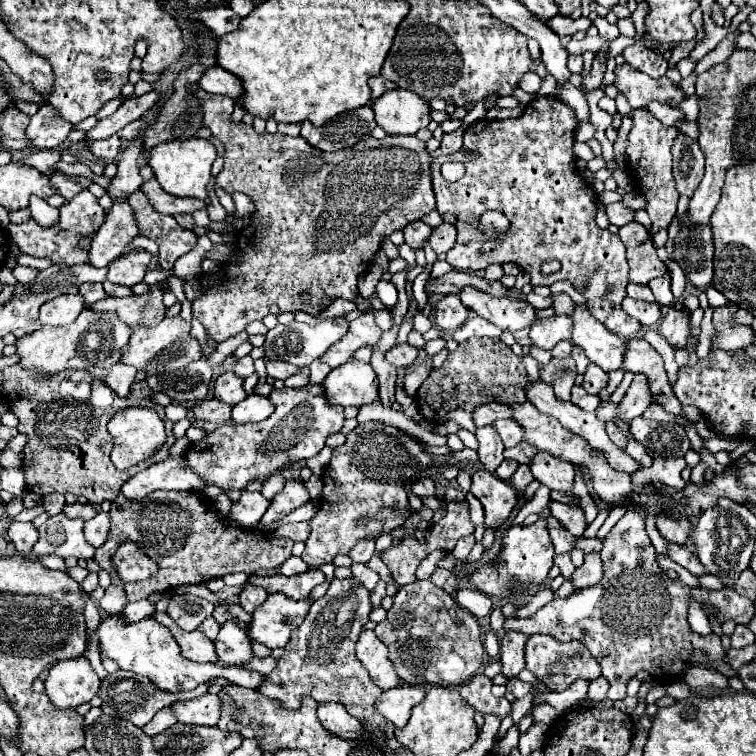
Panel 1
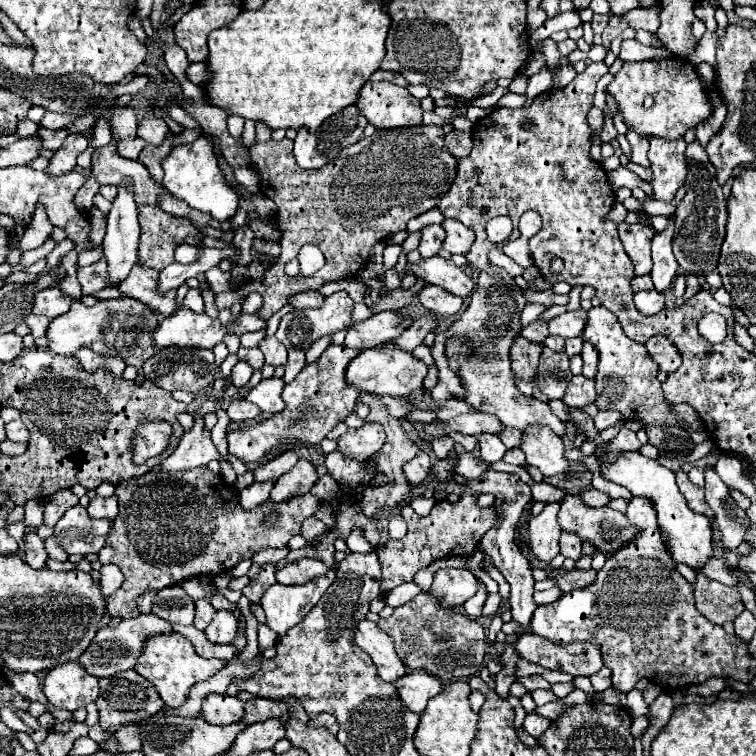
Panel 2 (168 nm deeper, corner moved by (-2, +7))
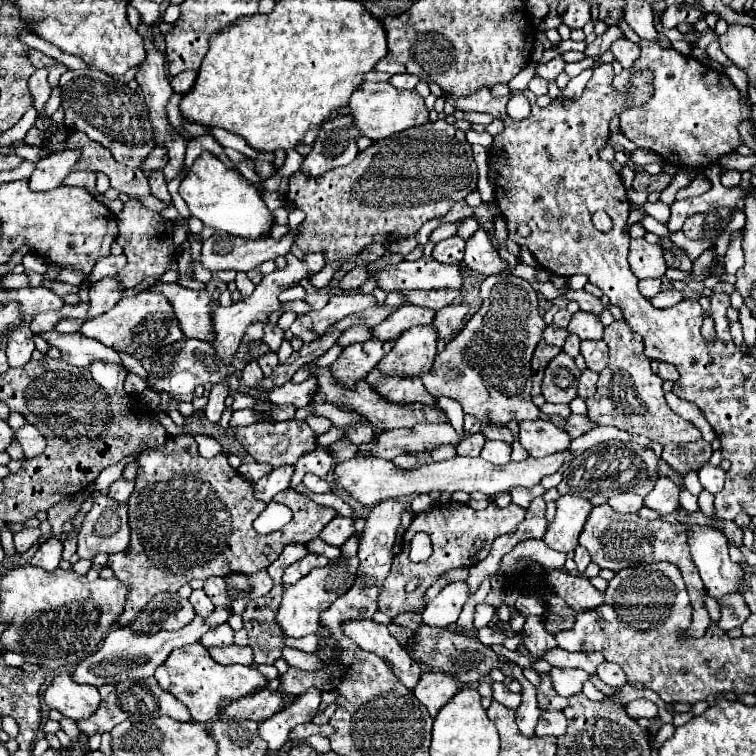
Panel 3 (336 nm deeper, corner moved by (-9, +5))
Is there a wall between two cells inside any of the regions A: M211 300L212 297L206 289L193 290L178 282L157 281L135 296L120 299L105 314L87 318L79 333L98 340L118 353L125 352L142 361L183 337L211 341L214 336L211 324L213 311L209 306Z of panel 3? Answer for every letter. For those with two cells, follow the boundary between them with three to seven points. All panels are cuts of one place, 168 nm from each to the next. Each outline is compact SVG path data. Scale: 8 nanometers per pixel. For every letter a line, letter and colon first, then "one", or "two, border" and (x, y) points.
A: two, border (144, 291), (158, 292), (164, 296), (175, 313), (178, 325), (184, 336)

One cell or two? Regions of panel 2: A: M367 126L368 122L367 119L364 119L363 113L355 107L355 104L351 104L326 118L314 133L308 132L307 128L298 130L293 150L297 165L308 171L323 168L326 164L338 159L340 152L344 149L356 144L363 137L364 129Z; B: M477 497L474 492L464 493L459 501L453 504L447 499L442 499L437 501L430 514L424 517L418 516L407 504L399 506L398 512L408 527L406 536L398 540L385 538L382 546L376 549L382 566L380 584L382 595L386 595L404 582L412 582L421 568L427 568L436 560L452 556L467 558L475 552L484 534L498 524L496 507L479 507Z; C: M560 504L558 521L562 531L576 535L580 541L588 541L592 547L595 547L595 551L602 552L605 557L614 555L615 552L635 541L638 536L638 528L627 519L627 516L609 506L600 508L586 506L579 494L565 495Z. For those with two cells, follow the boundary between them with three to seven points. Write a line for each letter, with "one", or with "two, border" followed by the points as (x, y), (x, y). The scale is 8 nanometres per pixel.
A: one
B: one
C: one

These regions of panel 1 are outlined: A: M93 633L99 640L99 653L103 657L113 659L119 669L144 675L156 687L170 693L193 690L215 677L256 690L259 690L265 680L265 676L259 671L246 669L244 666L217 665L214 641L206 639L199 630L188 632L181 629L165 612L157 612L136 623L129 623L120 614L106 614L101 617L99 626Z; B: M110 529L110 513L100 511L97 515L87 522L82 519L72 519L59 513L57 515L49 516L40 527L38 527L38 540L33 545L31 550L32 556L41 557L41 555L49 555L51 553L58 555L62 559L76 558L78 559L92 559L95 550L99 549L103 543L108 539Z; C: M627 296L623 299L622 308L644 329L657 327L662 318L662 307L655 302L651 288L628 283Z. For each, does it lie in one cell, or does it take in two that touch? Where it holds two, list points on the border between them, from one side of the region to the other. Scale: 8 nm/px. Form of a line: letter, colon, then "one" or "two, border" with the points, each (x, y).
A: two, border (153, 615), (170, 632), (180, 652), (186, 658), (201, 662), (215, 662)
B: two, border (84, 522), (84, 539), (96, 549)
C: two, border (627, 296), (641, 299), (654, 302)

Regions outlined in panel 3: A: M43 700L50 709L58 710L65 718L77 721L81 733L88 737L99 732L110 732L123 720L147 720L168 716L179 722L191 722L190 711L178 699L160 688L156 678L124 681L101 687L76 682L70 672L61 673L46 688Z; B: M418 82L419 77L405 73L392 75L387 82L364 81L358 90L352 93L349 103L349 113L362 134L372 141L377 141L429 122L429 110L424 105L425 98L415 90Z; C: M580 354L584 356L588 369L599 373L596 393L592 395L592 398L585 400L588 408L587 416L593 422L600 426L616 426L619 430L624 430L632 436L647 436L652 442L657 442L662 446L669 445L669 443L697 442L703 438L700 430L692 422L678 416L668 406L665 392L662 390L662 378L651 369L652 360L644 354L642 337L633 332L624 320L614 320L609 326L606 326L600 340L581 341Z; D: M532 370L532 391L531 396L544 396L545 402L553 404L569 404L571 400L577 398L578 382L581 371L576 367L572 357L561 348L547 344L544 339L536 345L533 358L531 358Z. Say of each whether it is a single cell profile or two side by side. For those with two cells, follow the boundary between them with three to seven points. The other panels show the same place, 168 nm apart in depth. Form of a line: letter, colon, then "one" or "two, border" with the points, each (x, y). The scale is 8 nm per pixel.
A: two, border (99, 687), (99, 706), (88, 717), (77, 721)
B: two, border (387, 82), (401, 89), (414, 89)
C: two, border (601, 338), (608, 350), (608, 361), (599, 373)
D: two, border (560, 350), (544, 368), (540, 385), (541, 394)

